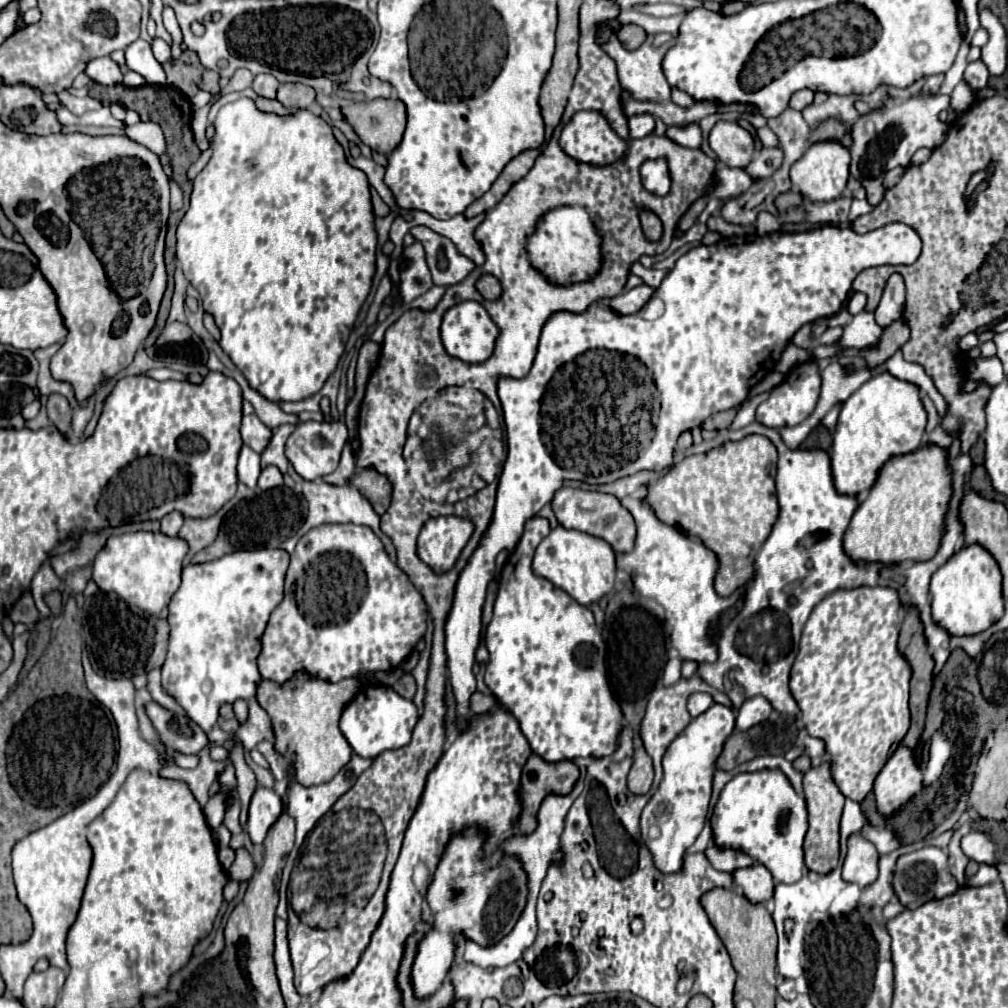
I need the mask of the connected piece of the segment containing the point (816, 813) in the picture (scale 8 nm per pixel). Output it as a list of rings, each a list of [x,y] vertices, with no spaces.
[[[823,762],[817,768],[811,768],[803,776],[803,792],[809,812],[809,830],[805,834],[805,866],[813,872],[827,874],[831,872],[839,862],[839,820],[843,810],[843,794],[839,794],[839,788],[835,782],[831,782],[831,772],[827,762]]]

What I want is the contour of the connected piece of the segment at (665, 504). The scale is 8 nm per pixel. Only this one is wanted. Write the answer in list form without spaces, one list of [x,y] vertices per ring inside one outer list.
[[[751,434],[739,442],[725,442],[721,448],[713,448],[705,454],[689,456],[681,464],[675,464],[657,482],[647,484],[645,502],[655,510],[655,516],[681,530],[687,536],[697,536],[709,550],[717,554],[719,568],[715,574],[715,590],[719,596],[729,596],[739,586],[751,580],[753,560],[771,532],[777,520],[777,498],[775,498],[775,468],[777,450],[769,438]]]

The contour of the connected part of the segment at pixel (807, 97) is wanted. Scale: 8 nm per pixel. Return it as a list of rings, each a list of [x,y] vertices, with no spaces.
[[[799,90],[799,92],[795,92],[793,96],[791,96],[791,100],[789,100],[789,106],[793,108],[793,110],[803,110],[805,106],[809,106],[811,102],[813,102],[813,90]]]

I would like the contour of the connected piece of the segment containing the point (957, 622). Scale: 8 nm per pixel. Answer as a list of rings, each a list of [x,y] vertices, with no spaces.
[[[973,544],[961,548],[953,554],[931,578],[931,616],[937,626],[947,630],[951,636],[975,636],[991,628],[1005,612],[1003,596],[1001,596],[1001,572],[983,550],[983,546]]]

